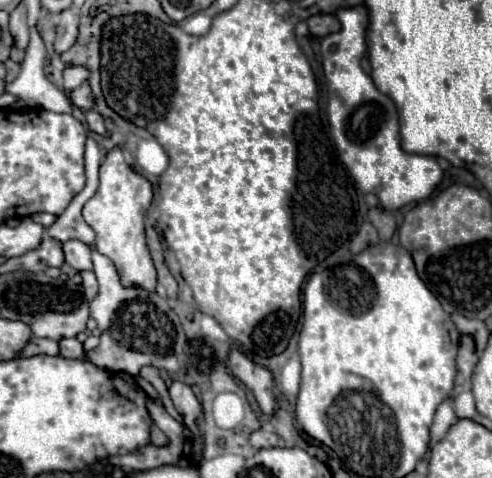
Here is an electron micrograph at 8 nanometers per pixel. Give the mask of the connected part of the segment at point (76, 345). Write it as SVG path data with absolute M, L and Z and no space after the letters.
M76 338L70 340L60 340L60 354L64 358L74 358L74 360L86 360L86 350L84 344Z

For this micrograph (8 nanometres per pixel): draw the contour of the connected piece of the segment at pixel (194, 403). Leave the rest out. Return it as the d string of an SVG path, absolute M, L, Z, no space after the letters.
M174 382L170 386L170 398L176 406L176 410L182 414L184 422L188 428L196 428L196 418L202 412L202 406L198 402L198 398L194 396L192 388L188 384L182 382Z

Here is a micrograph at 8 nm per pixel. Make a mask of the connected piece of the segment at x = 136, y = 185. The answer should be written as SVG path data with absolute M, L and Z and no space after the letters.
M114 148L106 154L100 166L100 186L96 194L84 204L82 216L86 224L96 232L96 250L108 256L120 276L120 282L126 288L142 288L156 292L156 268L152 264L146 238L144 238L144 212L152 202L152 186L148 180L142 180L134 170L124 162L122 150Z

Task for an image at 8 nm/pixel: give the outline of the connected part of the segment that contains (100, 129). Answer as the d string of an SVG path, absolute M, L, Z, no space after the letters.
M88 112L86 114L86 122L88 122L88 128L96 134L104 134L106 132L106 126L104 126L104 118L98 114L98 112Z

